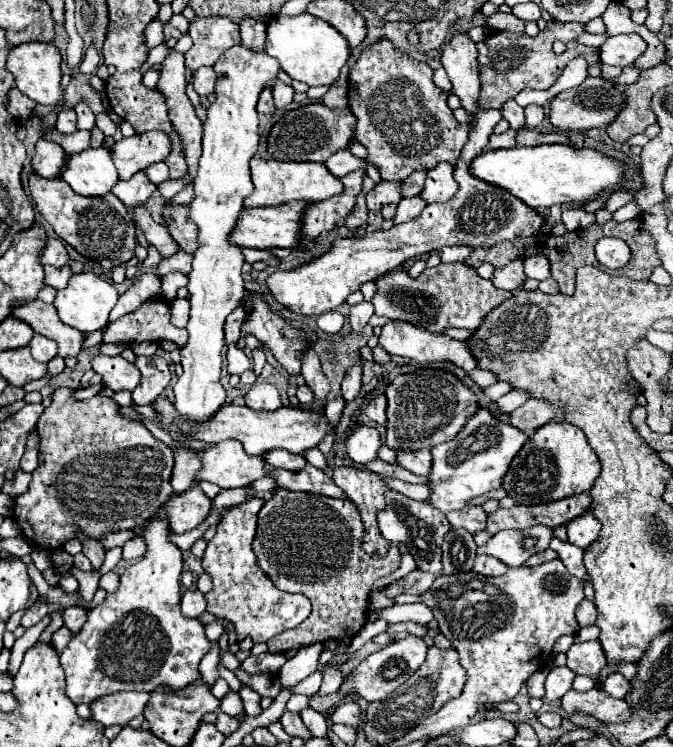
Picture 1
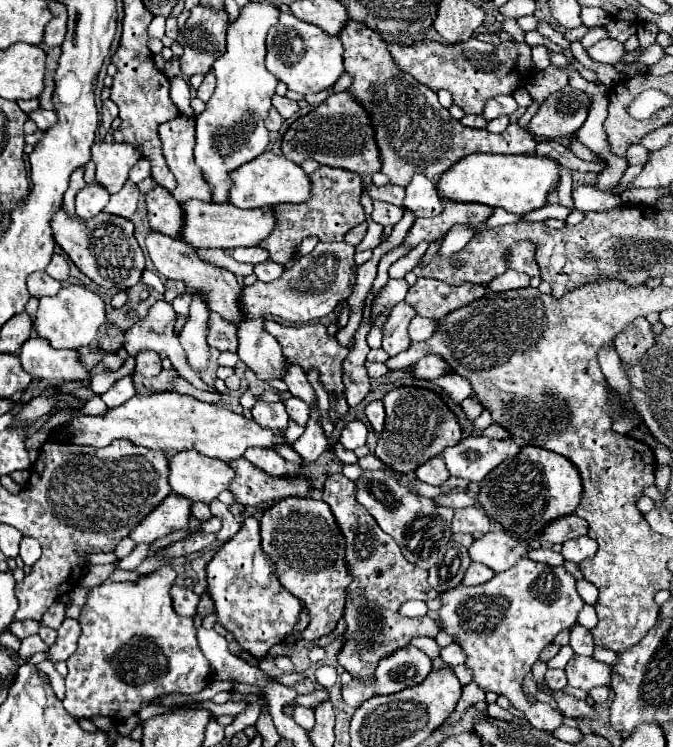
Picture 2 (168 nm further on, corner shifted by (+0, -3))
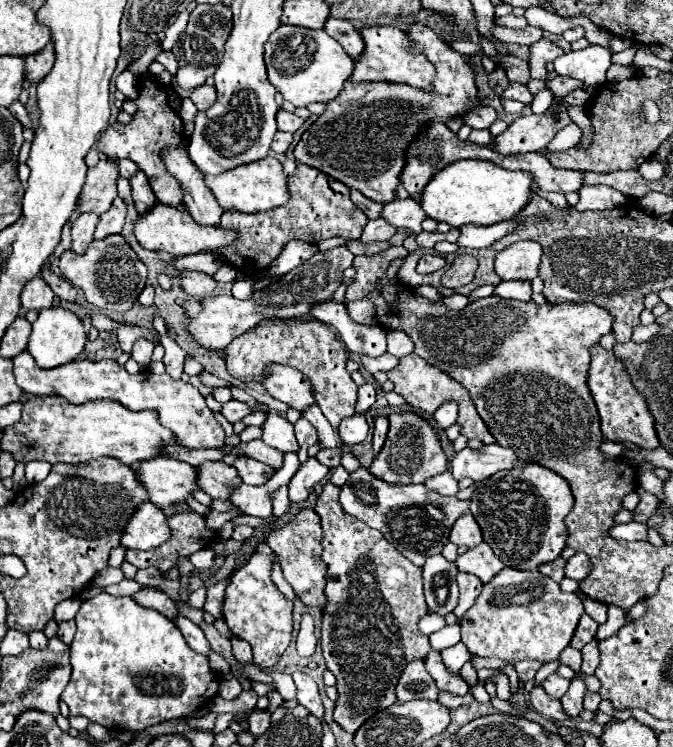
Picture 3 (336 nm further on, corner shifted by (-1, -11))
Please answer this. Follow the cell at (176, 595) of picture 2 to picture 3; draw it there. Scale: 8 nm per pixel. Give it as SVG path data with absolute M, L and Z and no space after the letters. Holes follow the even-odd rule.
M144 587L140 593L134 595L134 599L140 603L140 605L146 605L146 607L152 607L156 611L160 611L162 615L166 615L168 619L176 619L180 613L178 613L178 603L172 601L162 589L158 587Z

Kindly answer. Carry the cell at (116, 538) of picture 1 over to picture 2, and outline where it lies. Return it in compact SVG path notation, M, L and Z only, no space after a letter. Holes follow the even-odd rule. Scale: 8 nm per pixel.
M167 495L167 499L139 523L131 531L131 539L135 543L153 543L159 537L165 537L167 533L185 529L191 519L191 501L181 497L181 495Z

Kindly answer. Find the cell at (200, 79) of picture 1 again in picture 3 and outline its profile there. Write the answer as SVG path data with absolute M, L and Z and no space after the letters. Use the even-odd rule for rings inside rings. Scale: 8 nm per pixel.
M200 85L198 89L192 91L190 99L192 99L194 105L198 107L198 111L206 111L206 109L212 107L214 101L216 101L216 89L210 87L210 85Z

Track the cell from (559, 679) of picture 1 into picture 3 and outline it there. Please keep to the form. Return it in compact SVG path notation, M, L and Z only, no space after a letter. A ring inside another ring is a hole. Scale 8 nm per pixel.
M554 673L554 675L550 675L546 681L544 681L544 691L550 695L550 697L556 697L556 699L560 699L566 691L568 691L568 685L570 685L570 681L568 679L564 679L564 677L560 677L558 673Z

